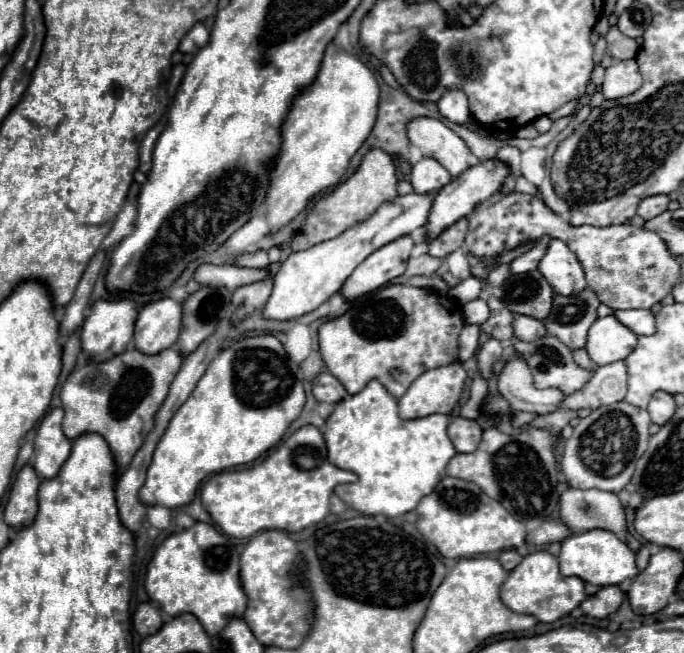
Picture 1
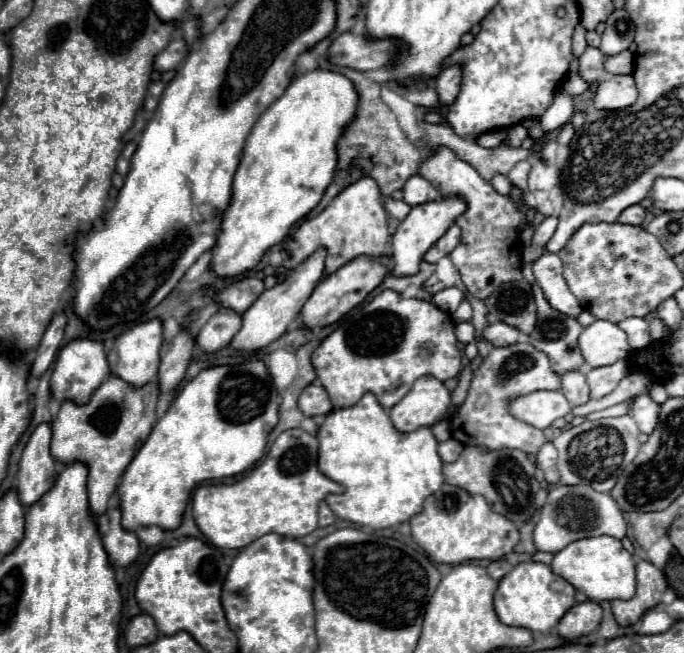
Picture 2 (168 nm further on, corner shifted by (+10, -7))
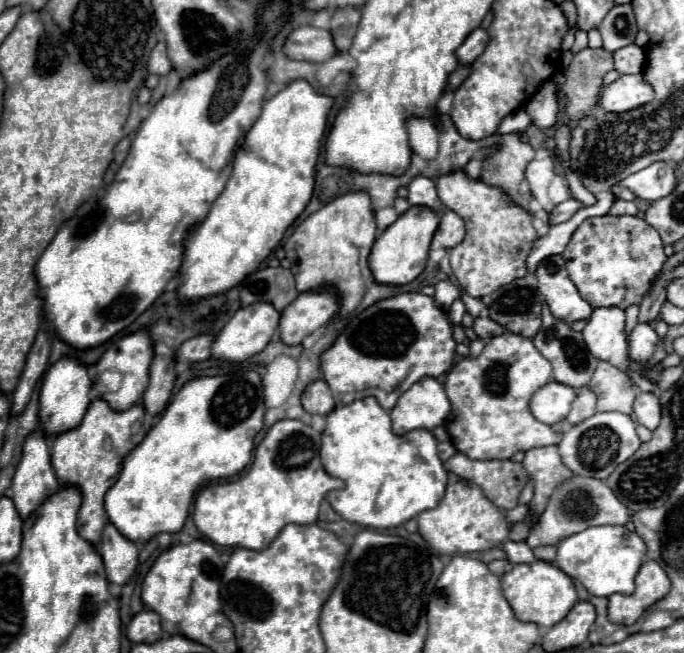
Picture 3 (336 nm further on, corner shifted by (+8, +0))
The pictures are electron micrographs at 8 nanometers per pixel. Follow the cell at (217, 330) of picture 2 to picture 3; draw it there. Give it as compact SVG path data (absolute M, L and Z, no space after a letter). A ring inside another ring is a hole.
M201 334L201 336L193 336L189 340L185 340L179 350L175 352L177 362L181 360L191 360L191 362L201 362L207 360L211 356L211 346L215 342L217 334Z

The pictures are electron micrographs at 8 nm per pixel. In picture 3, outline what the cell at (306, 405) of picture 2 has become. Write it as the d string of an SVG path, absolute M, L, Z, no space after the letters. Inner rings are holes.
M325 380L311 382L301 394L301 404L309 414L321 414L321 416L329 414L335 406L331 390L329 390Z

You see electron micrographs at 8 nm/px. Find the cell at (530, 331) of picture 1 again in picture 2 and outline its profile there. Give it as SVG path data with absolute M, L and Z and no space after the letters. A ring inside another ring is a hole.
M491 323L483 329L483 339L495 347L513 345L519 341L519 337L521 337L521 333L515 327L505 325L505 323Z

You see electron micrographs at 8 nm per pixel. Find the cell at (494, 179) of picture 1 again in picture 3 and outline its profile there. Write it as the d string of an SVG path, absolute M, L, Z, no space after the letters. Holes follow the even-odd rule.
M411 206L405 214L401 214L375 242L371 250L371 272L373 278L381 284L407 284L415 280L423 268L429 254L429 244L439 226L439 216L435 210L427 206Z

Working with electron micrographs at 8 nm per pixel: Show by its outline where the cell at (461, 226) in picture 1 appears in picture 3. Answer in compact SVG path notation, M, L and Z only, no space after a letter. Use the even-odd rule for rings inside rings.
M447 210L447 212L443 212L439 228L437 228L435 236L433 236L431 250L439 250L439 248L449 250L449 248L457 246L463 238L465 238L465 224L463 224L463 220L455 212Z

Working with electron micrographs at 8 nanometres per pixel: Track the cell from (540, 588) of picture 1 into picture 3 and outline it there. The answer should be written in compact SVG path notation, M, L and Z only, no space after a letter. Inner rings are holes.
M535 560L531 564L515 564L507 574L501 576L501 588L517 620L535 622L545 628L561 622L571 606L577 602L577 590L573 586L573 580L555 564L543 560Z

